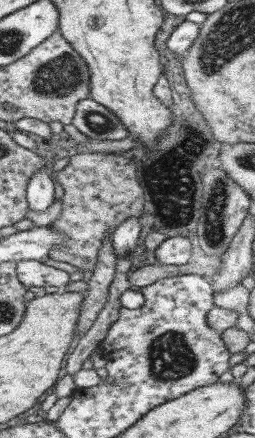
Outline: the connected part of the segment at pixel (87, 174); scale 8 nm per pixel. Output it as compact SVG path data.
M82 152L70 155L65 168L56 172L63 187L62 210L49 226L64 235L64 242L50 251L50 257L77 267L75 281L83 271L94 271L104 239L128 217L141 217L144 205L143 186L138 180L137 166L132 158L121 154Z

